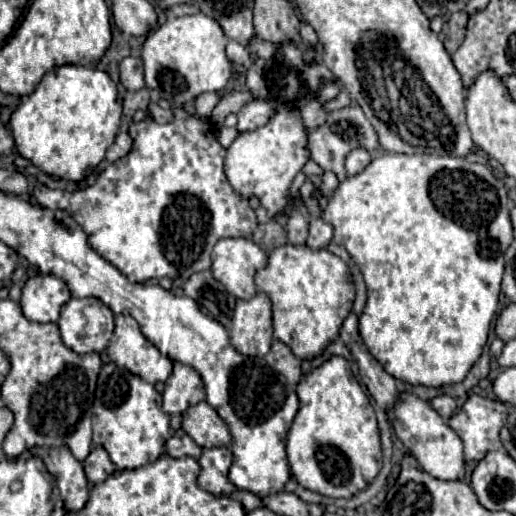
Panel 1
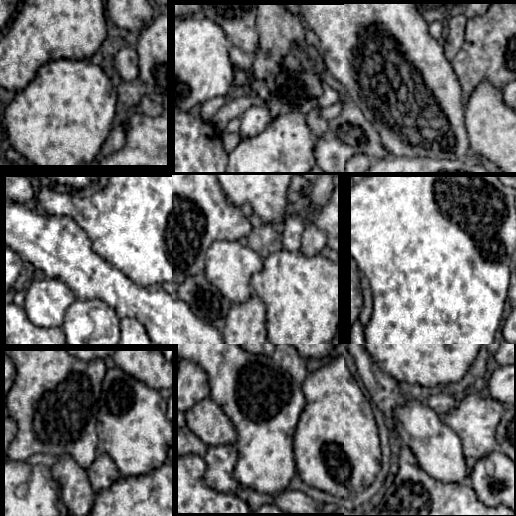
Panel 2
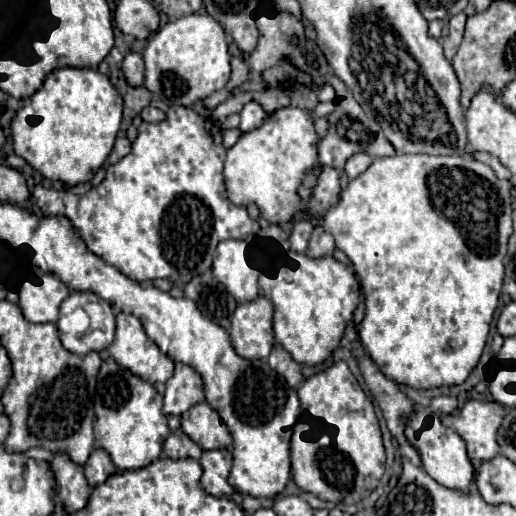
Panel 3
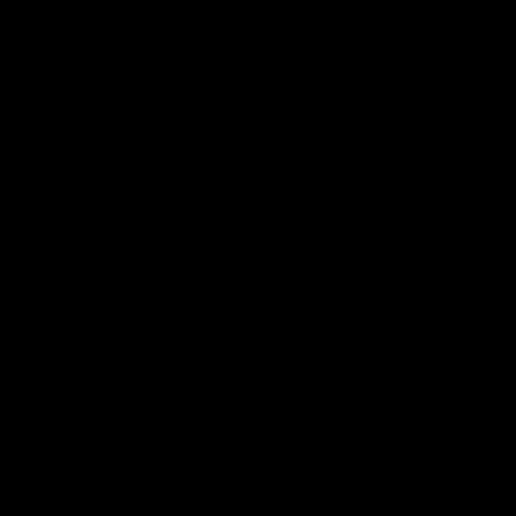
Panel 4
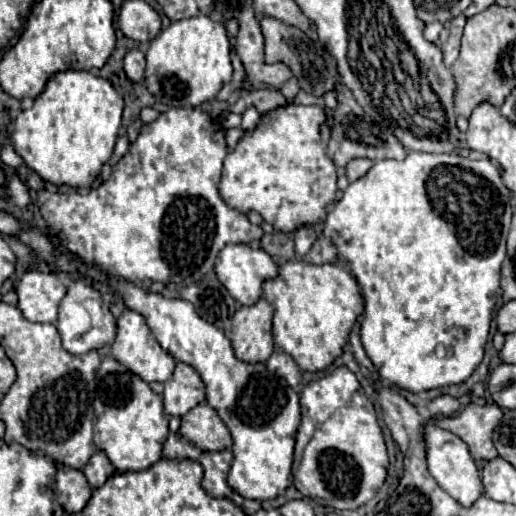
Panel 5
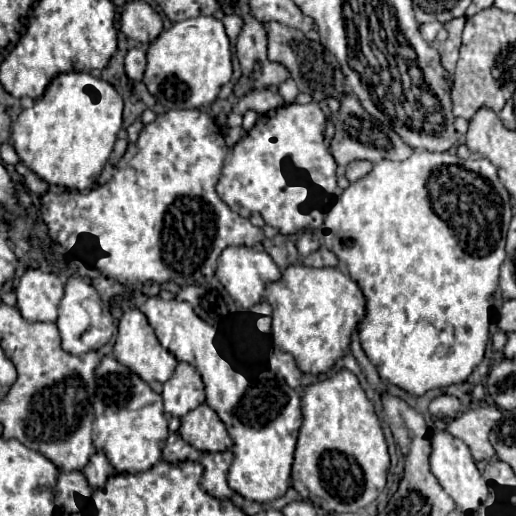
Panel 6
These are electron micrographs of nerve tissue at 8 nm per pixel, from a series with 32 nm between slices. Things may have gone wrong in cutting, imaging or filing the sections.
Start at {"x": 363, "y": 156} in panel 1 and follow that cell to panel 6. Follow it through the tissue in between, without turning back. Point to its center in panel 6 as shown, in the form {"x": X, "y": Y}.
{"x": 356, "y": 171}

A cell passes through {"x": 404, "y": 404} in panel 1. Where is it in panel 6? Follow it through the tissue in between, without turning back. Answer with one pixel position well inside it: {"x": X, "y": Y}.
{"x": 451, "y": 462}

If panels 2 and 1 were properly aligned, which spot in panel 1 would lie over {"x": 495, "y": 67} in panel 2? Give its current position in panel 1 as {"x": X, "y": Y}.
{"x": 495, "y": 64}

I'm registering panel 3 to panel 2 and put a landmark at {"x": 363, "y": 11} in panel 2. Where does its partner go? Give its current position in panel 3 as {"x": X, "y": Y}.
{"x": 363, "y": 8}

